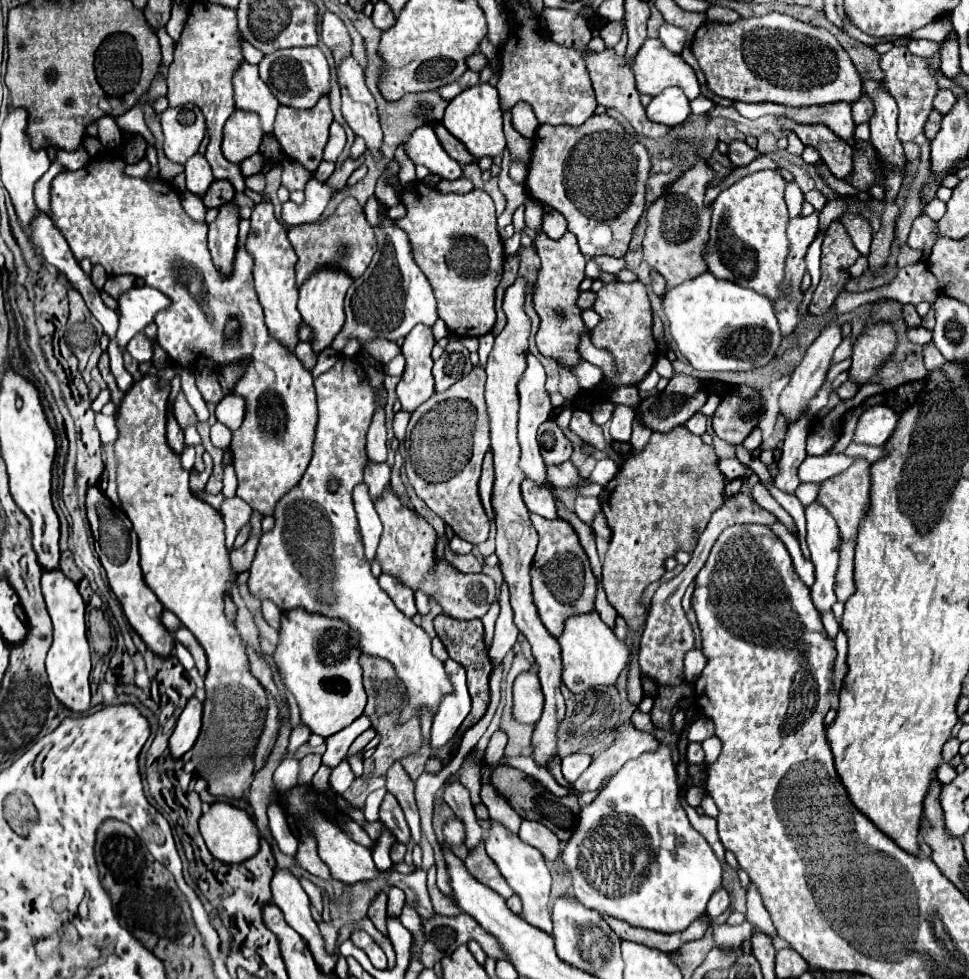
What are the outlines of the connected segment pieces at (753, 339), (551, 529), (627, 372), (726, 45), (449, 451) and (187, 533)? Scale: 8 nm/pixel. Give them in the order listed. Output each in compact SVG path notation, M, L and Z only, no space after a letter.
M710 273L668 289L662 305L670 321L672 339L694 369L750 371L764 367L774 359L782 341L774 305L768 297L732 281L716 279Z
M530 515L534 529L538 531L538 551L532 563L532 591L534 603L538 607L538 615L550 635L558 637L564 631L564 619L588 613L594 609L596 601L596 577L590 569L590 561L578 543L574 529L560 519L552 523L540 515Z
M616 281L616 283L604 285L596 295L598 299L594 303L594 311L602 317L602 321L590 331L590 339L596 347L610 349L618 363L618 377L614 381L604 379L600 385L600 393L604 393L602 391L604 385L606 385L606 391L616 385L636 385L652 369L658 355L658 345L652 337L652 309L650 309L646 289L640 281L634 281L634 283Z
M768 13L764 17L740 19L736 23L714 23L706 21L694 33L690 43L692 53L696 55L708 87L724 99L744 101L744 103L780 103L788 107L810 107L848 101L854 103L860 97L862 81L842 45L832 33L808 23L800 23L782 13Z
M474 367L470 375L456 381L444 393L432 395L410 417L408 481L416 495L464 541L486 541L490 521L478 497L478 479L484 453L490 447L488 415L484 403L486 371Z
M144 375L140 381L136 381L136 385L132 385L128 389L128 393L124 395L124 401L120 405L120 411L118 411L118 417L116 417L116 425L118 425L118 431L120 431L120 437L118 441L114 443L114 449L116 449L116 457L118 457L118 495L120 495L120 501L124 505L124 511L128 515L128 519L132 521L134 525L134 531L138 535L138 547L140 547L140 567L142 567L142 573L144 573L144 579L146 579L146 585L156 593L156 597L160 599L160 603L170 609L178 619L180 623L192 631L192 635L198 639L198 643L202 645L202 649L206 651L206 657L208 657L208 673L206 673L206 699L204 699L204 717L202 717L202 731L198 735L198 741L192 749L192 761L196 761L194 765L194 773L198 777L202 777L206 783L208 783L208 791L216 797L228 797L228 799L244 799L246 797L246 791L250 789L250 777L254 775L254 749L258 745L258 739L264 731L264 725L266 725L266 711L268 711L268 699L266 699L266 691L264 687L260 685L260 681L250 673L250 663L248 663L248 655L246 655L246 647L242 645L242 639L240 639L240 633L236 631L234 623L226 617L224 613L224 597L228 595L228 591L232 589L234 585L234 577L232 577L232 567L230 567L230 559L228 559L228 549L224 545L224 521L222 521L222 515L218 509L210 507L208 503L204 503L202 499L194 497L190 487L188 487L188 477L190 473L184 471L180 467L180 457L176 453L170 451L168 443L166 443L166 403L168 403L168 393L170 393L170 387L164 387L164 389L158 389L156 385L156 375Z

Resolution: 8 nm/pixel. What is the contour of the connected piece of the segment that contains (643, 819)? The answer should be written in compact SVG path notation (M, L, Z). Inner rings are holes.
M660 743L656 751L628 761L600 795L582 809L578 829L562 851L562 861L574 879L574 897L584 907L660 933L684 931L706 911L708 899L722 885L722 867L706 839L690 825L678 801L678 791L672 747Z

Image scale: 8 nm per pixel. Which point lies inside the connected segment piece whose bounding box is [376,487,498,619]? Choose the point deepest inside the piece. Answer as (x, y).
(406, 550)

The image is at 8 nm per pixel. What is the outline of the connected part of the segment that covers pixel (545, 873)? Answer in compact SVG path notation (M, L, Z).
M492 821L490 829L484 835L484 845L488 857L498 865L502 877L508 881L508 885L514 889L516 895L522 899L522 917L538 927L544 933L552 935L552 919L550 919L550 871L546 867L546 861L542 853L536 847L530 847L524 843L516 833L508 831L498 821Z

